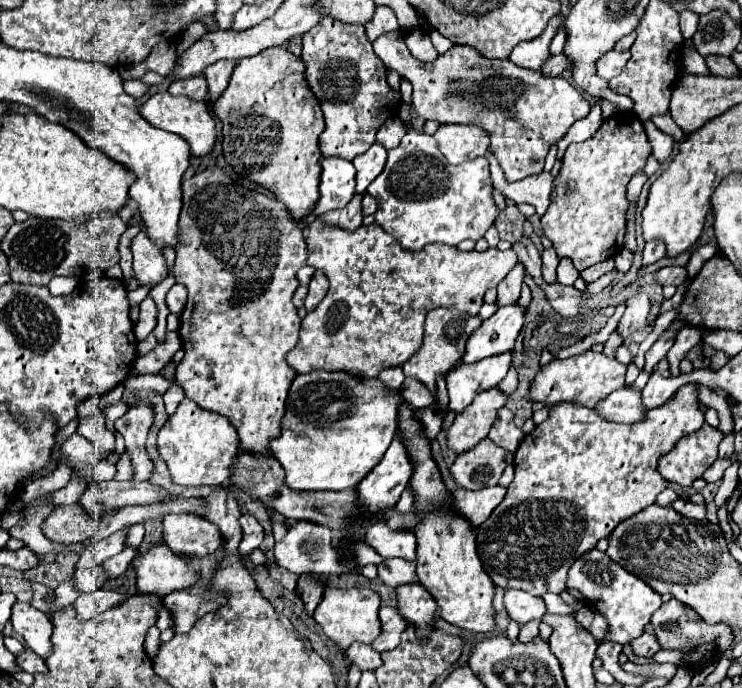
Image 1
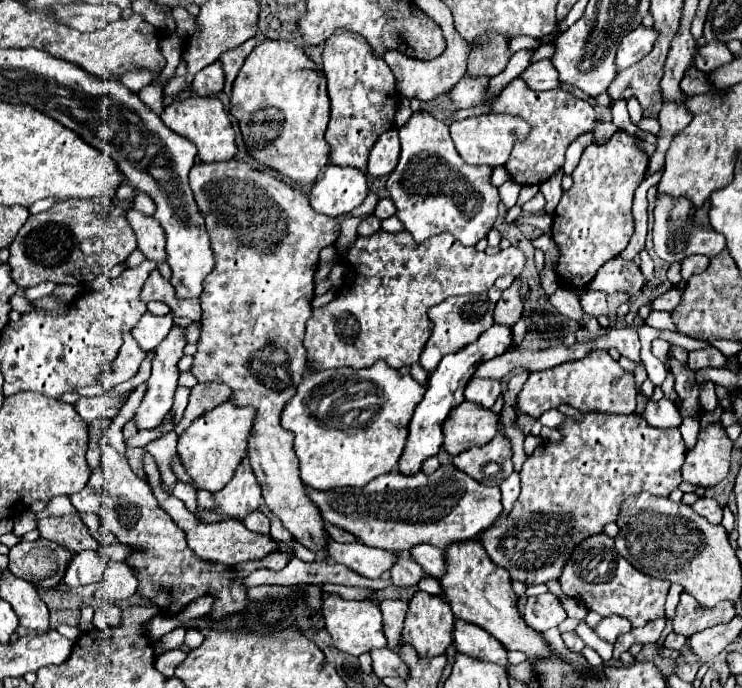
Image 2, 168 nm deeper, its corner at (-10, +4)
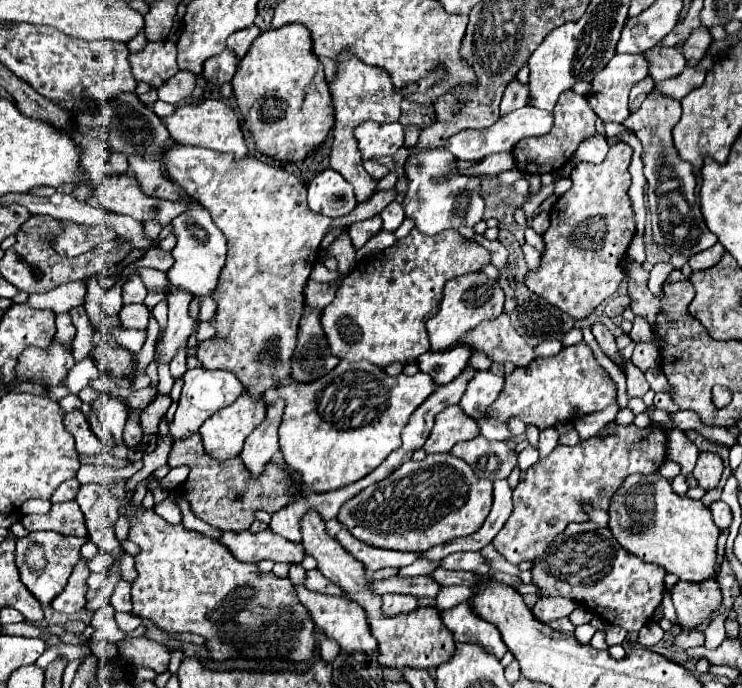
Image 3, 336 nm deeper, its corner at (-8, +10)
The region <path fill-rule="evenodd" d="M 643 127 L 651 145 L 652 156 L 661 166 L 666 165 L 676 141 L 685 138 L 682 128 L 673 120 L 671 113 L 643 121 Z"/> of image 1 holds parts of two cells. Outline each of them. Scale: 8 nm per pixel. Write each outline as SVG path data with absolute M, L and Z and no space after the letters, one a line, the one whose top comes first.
M671 113L654 117L652 122L655 123L656 128L659 128L659 130L665 132L665 134L673 136L674 140L676 141L685 138L685 133L673 120Z
M652 119L643 121L643 127L645 127L648 142L651 145L652 156L661 166L666 165L670 161L671 152L673 152L676 140L674 140L673 136L665 134L665 132L656 128Z

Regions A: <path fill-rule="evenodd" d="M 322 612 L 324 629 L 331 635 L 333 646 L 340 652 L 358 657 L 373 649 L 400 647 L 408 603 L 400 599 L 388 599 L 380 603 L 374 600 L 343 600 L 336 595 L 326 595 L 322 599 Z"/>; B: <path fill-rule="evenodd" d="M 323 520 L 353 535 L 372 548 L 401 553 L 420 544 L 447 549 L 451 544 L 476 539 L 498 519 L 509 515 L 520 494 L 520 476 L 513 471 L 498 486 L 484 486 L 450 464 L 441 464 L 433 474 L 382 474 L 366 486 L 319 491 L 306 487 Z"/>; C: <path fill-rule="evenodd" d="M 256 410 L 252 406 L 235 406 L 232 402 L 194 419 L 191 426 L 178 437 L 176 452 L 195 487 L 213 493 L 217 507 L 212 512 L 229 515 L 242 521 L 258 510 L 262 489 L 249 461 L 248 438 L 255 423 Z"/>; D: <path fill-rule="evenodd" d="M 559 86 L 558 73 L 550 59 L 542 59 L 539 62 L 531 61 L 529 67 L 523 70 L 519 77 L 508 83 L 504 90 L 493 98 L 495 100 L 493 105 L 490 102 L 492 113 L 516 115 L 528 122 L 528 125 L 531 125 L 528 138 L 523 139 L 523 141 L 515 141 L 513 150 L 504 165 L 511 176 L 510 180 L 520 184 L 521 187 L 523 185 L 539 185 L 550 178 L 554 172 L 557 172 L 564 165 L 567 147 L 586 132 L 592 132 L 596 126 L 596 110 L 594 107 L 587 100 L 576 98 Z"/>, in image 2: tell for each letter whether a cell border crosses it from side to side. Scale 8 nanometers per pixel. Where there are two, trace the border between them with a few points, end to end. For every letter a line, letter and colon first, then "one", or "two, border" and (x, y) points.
A: two, border (378, 603), (382, 632), (386, 637), (387, 646)
B: two, border (499, 485), (501, 512), (497, 516), (498, 518)
C: two, border (246, 454), (234, 469), (234, 473), (228, 482), (213, 493)
D: two, border (518, 77), (531, 89), (547, 90), (558, 87)

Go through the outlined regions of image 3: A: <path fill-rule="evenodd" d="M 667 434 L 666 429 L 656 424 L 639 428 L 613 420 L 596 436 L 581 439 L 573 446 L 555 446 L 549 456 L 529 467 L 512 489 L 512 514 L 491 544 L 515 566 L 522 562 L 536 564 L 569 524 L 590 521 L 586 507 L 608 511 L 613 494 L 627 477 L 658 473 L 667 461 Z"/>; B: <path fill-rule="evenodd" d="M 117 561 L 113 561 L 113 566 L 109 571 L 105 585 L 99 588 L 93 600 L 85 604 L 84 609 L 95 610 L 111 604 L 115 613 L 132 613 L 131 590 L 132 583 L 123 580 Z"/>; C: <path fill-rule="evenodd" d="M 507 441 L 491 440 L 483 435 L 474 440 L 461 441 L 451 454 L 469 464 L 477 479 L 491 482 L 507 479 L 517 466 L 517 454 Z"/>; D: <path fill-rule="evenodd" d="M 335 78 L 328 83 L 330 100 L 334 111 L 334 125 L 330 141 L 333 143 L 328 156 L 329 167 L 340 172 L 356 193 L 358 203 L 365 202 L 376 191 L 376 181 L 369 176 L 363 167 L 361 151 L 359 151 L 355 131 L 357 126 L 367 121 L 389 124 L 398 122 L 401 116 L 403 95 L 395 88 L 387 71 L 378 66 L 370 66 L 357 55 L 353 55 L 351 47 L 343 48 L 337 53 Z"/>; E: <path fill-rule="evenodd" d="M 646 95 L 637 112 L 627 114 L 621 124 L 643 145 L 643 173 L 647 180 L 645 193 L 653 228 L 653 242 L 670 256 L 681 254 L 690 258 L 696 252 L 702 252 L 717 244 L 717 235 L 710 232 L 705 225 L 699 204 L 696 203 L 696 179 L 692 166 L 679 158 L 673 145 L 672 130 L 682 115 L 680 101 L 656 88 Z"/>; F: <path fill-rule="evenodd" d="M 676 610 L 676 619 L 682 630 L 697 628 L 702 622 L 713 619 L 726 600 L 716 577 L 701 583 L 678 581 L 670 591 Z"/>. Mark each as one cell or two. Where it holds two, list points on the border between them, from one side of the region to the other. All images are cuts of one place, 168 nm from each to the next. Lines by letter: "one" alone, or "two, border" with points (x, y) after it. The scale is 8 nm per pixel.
A: one
B: two, border (121, 577), (112, 590), (110, 602)
C: one
D: one
E: one
F: one

